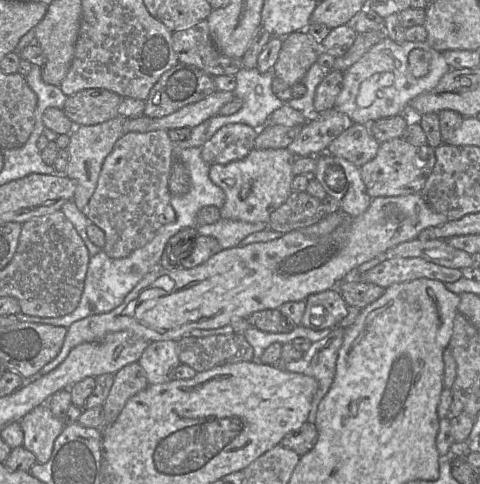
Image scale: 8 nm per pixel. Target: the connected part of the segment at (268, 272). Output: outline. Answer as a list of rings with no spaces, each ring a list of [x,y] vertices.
[[[421,194],[377,197],[371,200],[363,214],[354,219],[346,217],[343,225],[324,236],[307,236],[298,229],[267,242],[254,242],[245,246],[223,249],[194,268],[167,270],[158,267],[144,276],[127,294],[123,302],[112,311],[90,315],[72,323],[67,328],[59,354],[38,373],[25,379],[25,382],[40,378],[56,368],[77,345],[100,341],[109,333],[128,331],[148,342],[178,341],[194,330],[221,328],[228,326],[232,319],[247,319],[257,311],[279,309],[286,302],[305,301],[312,294],[337,288],[340,282],[355,273],[355,269],[361,264],[375,257],[383,257],[400,243],[417,239],[424,229],[441,226],[447,221],[445,215],[435,212],[426,204]]]

